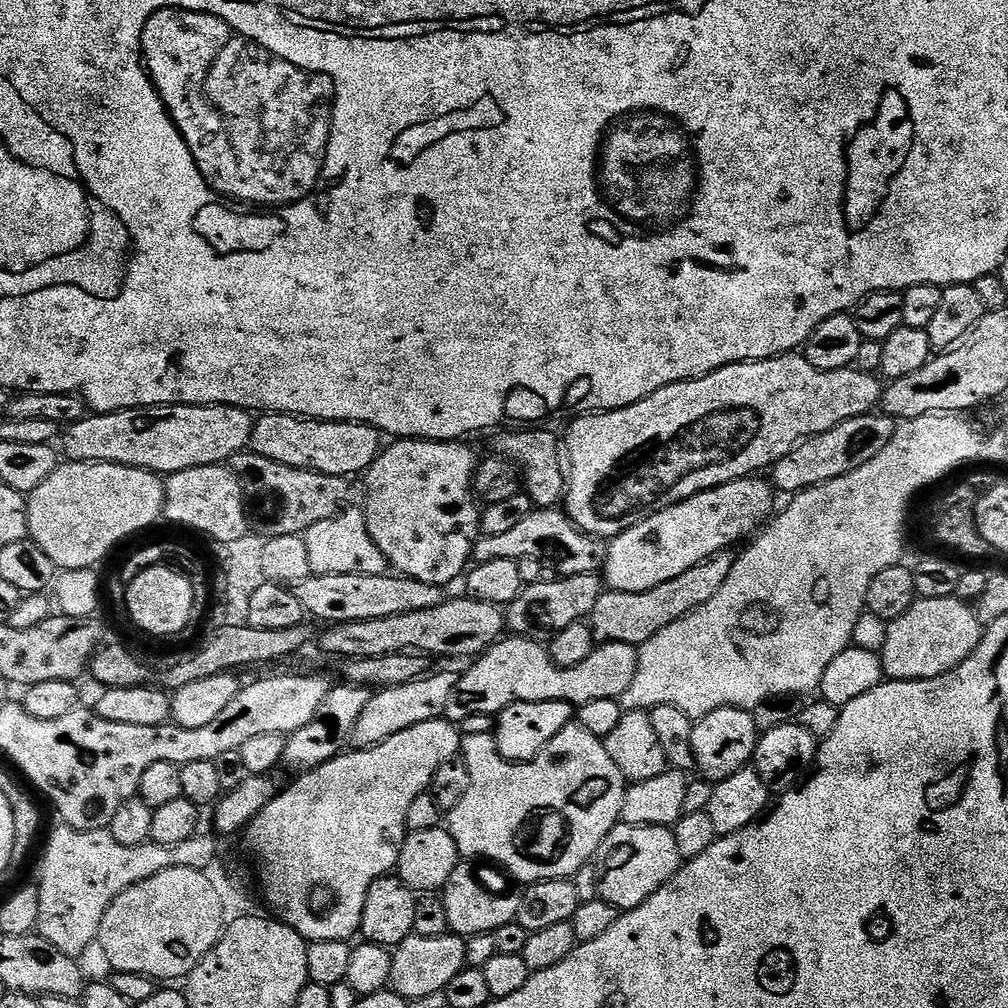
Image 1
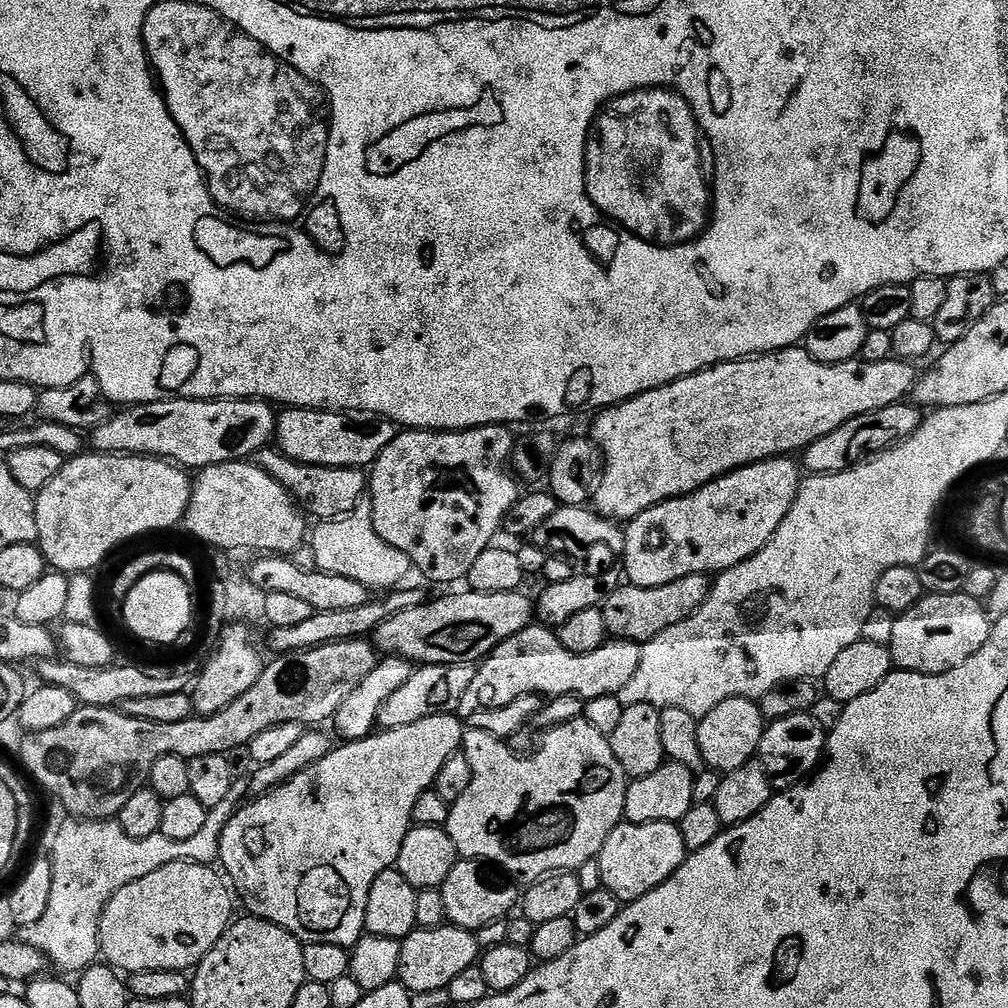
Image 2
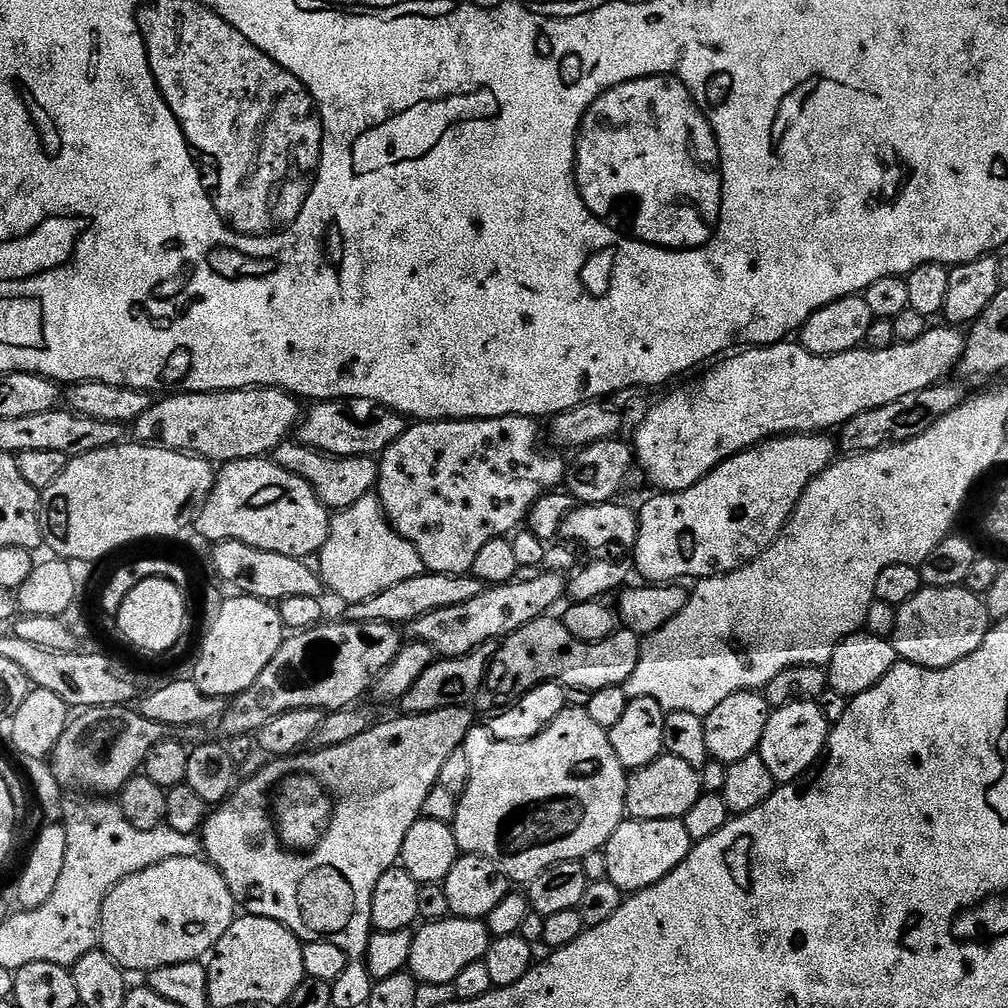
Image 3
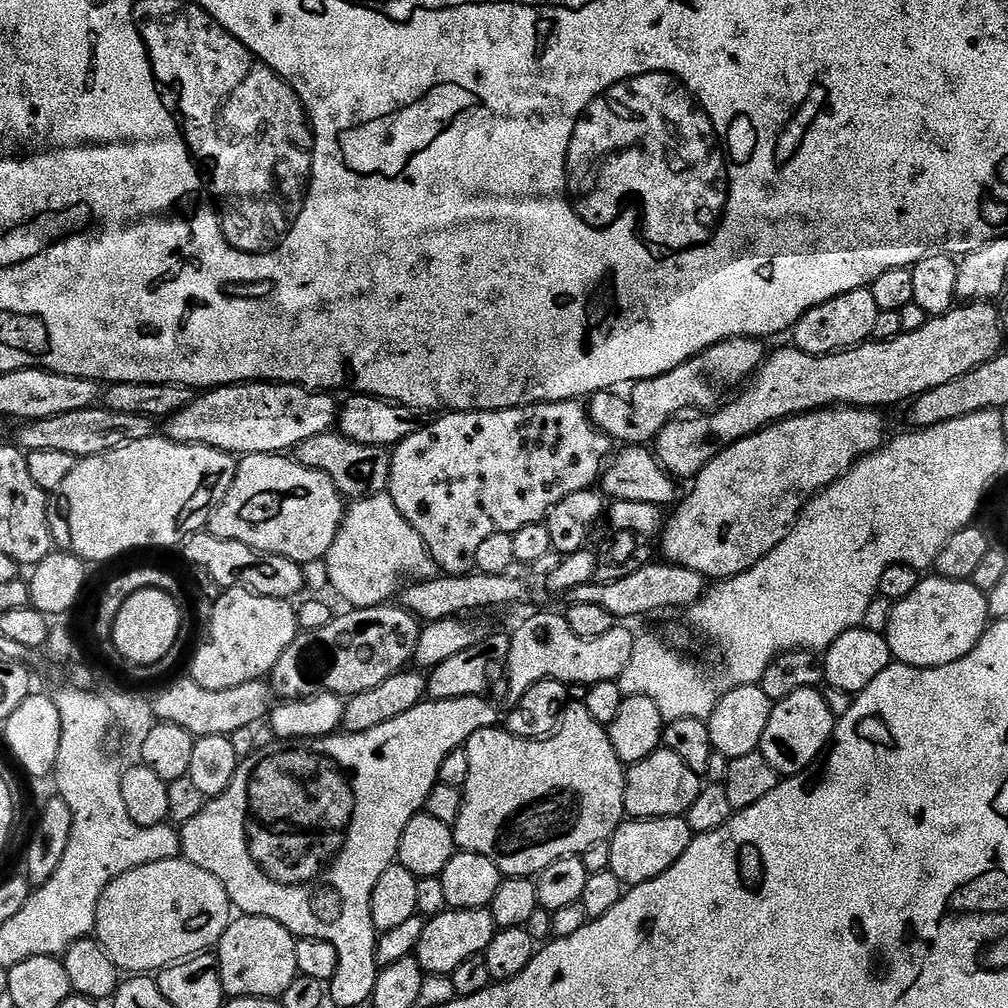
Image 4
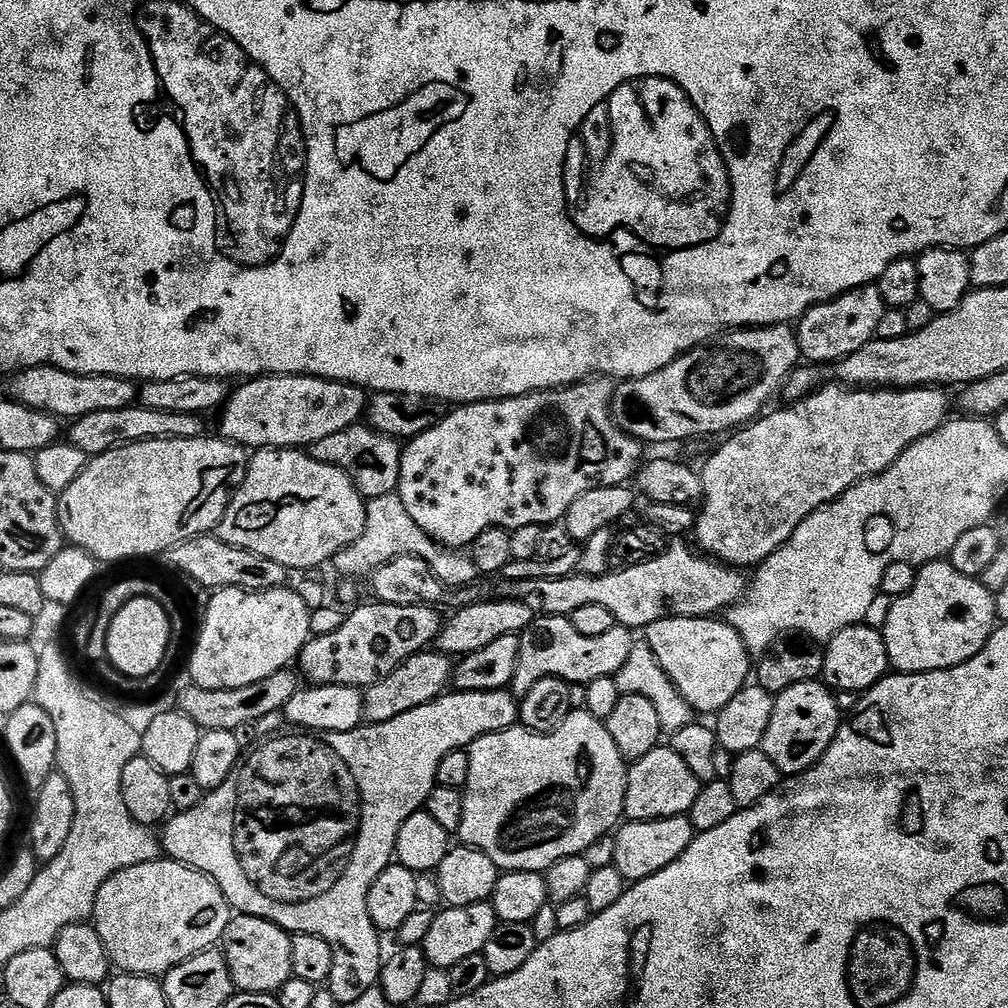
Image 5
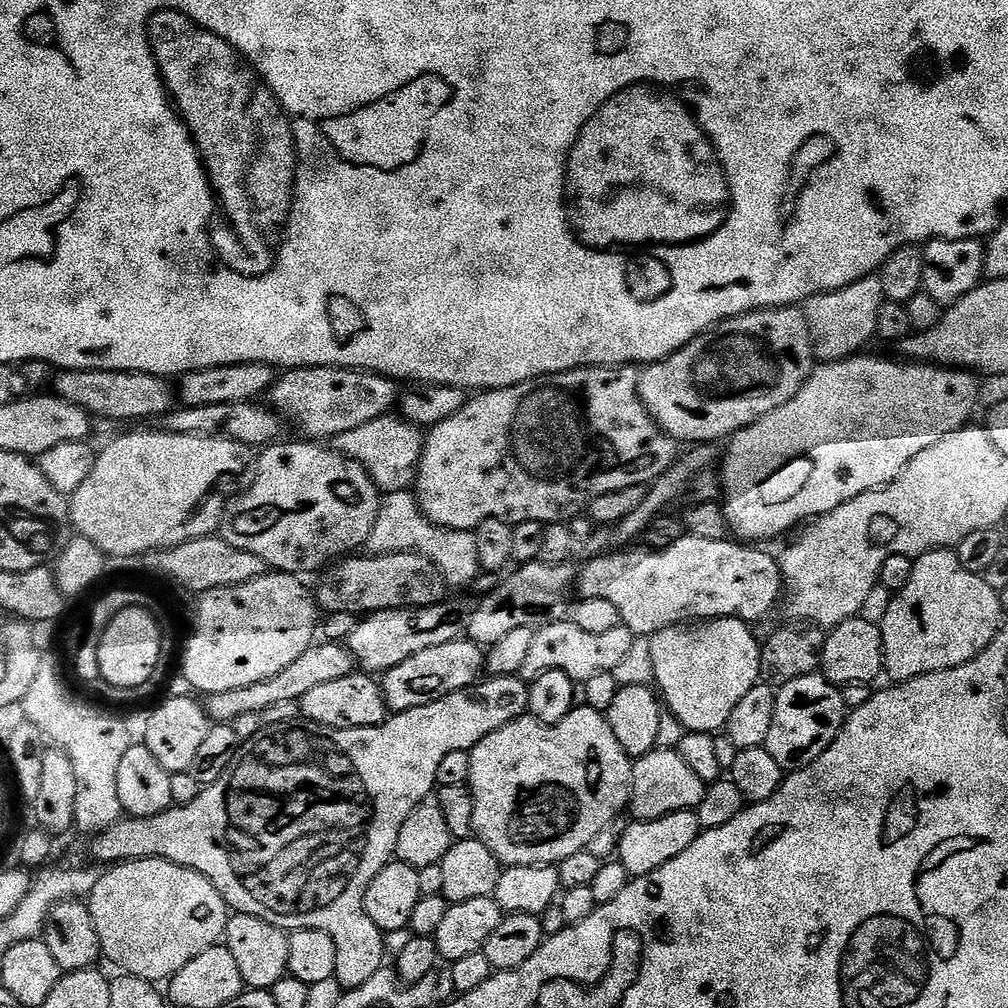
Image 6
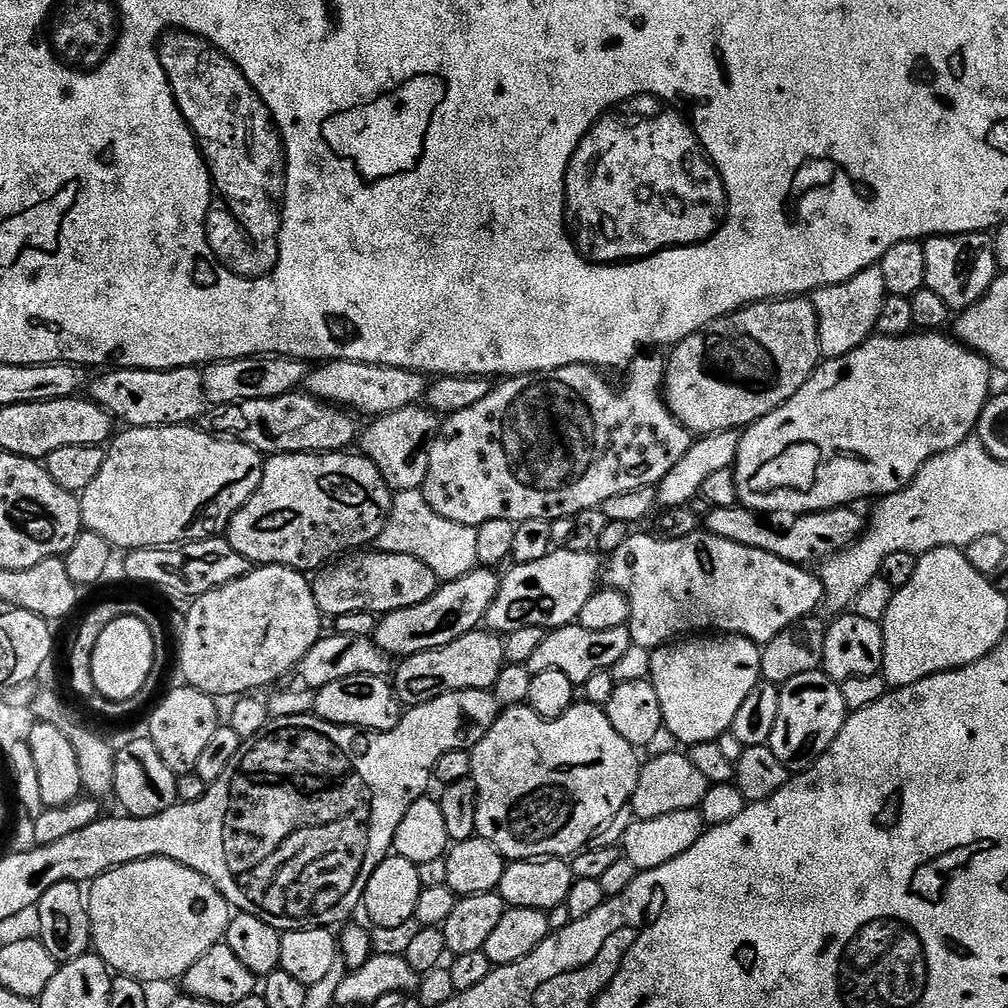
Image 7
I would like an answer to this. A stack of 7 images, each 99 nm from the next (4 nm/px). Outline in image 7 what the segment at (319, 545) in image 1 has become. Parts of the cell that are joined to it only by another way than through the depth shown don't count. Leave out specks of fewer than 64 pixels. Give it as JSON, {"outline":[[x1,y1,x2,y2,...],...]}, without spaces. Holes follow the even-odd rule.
{"outline":[[419,488,397,492,392,509,382,526,382,534,374,541,375,551,386,554,410,555,430,566,440,582,460,580,478,567,478,534,476,528,462,522,442,518]]}

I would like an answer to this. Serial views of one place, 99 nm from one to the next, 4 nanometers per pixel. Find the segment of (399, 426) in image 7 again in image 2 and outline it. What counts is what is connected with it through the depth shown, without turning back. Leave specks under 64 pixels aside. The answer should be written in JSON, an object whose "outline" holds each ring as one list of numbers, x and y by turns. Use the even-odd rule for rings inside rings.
{"outline":[[272,446,256,453,254,463,262,470,266,470,266,474,273,476,283,488,288,489,301,509,309,517,316,516,317,521,337,520,340,516,350,514,365,499,370,488,370,480,365,469,310,466,294,462,294,458,282,454]]}

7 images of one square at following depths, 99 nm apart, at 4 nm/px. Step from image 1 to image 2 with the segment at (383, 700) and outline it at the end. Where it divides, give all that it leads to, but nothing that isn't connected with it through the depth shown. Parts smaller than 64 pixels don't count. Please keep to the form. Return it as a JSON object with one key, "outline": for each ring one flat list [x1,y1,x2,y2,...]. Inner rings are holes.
{"outline":[[425,664,413,667,410,679,383,704,376,719,377,725,384,730,398,730,398,726,411,726,414,722,422,722,422,718,450,716,459,713,460,703,466,694,466,689,470,686,470,682,474,682,476,670,476,664]]}

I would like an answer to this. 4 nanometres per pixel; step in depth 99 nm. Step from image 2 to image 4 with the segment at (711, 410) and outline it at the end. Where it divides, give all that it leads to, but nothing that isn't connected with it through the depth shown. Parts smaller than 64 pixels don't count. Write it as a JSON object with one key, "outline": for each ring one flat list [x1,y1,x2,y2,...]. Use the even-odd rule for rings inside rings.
{"outline":[[968,302,953,308,945,316,929,318,926,326,922,326,922,330,901,332,897,340,890,342,878,340,859,344,857,348,850,348,846,352,835,352,829,356,811,356,795,346,780,348,773,356,771,353,765,359,751,383,735,398,729,399,723,406,707,414,697,415,700,416,697,420,677,418,667,424,655,438,654,455,673,478,681,478,680,476,694,478,718,453,726,450,734,442,752,436,778,420,786,420,789,416,802,416,805,412,819,412,837,406,884,410,887,404,902,403,903,405,926,394,926,390,934,390,934,386,946,386,946,382,954,382,954,378,962,378,962,374,970,374,970,370,1000,355,1005,347,1004,332,1006,328,1000,322,1000,309,995,303]]}

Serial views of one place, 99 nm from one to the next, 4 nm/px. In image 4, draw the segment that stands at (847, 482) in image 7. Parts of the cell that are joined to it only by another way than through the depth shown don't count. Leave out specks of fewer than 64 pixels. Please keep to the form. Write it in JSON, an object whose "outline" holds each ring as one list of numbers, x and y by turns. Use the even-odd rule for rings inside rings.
{"outline":[[851,406,825,408,819,412,805,412,802,416,789,416,786,420,778,420,776,423,760,429,760,431,756,432,754,435,734,442,726,450,722,450,718,453,717,456,694,477,696,489,694,489,685,500,683,497,683,499,675,505,674,511,676,511,676,513,674,513,673,516,671,513,671,515,667,517,663,533,658,540,658,548,660,544,661,550,664,551,663,559,669,564,680,564,686,570,694,570,712,582,728,580,731,576,737,576,746,570,750,570,750,566,754,566,762,558,766,558,766,554,770,554,770,550,774,550,774,546,778,546,778,542,782,542,782,538,786,538,786,534,795,526,796,519,800,517,800,511,808,505,808,501,811,500,812,497,817,496,819,492,829,488,834,481,841,480,862,457,869,456,871,452,877,452,878,449,884,447,886,435,884,436,884,420,880,416,883,415,881,415,879,411,869,410,867,408,853,408]]}

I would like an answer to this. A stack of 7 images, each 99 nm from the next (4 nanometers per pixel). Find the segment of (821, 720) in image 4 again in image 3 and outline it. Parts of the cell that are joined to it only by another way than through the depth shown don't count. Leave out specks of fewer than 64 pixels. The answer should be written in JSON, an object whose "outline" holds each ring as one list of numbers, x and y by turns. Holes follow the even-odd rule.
{"outline":[[796,702,790,706,782,706,768,717,766,734,762,734,758,755,762,762,766,762,776,781,789,784,790,781,805,775,820,759,828,743,829,731,828,719,822,714,819,703]]}

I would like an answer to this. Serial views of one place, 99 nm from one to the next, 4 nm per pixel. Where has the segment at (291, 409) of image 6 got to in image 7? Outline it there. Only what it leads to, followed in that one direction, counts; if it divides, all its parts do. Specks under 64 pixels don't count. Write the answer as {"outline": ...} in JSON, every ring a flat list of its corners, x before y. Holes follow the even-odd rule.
{"outline":[[349,360,317,363,306,377,308,395,317,396,327,404,339,404,341,408,349,409,361,417,368,416,367,418,385,416,411,404,420,404,425,399,428,385,429,381,423,372]]}

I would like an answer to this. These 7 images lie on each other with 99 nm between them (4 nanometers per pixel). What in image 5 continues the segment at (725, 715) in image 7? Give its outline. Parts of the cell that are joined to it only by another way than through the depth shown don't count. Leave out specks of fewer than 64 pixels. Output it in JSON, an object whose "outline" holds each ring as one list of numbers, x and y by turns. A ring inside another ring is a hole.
{"outline":[[711,616,665,618,646,630,646,642,658,658,658,666,674,682,678,694,686,698,693,713,719,714,743,689,752,674,751,653,744,639,727,621]]}

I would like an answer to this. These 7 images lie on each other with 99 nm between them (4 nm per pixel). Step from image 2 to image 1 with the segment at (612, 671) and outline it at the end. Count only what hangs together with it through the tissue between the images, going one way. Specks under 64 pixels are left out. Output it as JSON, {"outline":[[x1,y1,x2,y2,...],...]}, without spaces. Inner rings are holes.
{"outline":[[509,635,493,644,475,662,469,663,472,665,468,673,456,681,456,689,454,694,450,694,444,716,459,722,474,715,495,717,516,702,561,700,579,706,586,702,598,702,598,698,615,700,628,689,630,682,634,682,639,657,637,645,600,644,596,652,586,658,586,662,563,668,553,662,541,641]]}

